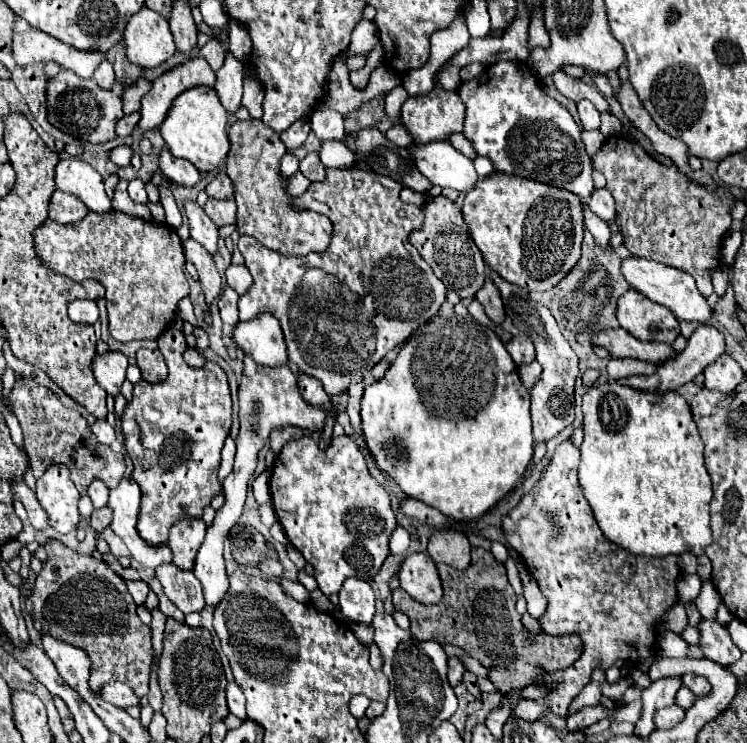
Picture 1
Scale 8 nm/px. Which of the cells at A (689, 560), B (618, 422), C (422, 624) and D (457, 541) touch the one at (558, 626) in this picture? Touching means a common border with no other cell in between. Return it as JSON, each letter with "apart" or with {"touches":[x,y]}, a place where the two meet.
{"A":{"touches":[679,565]},"B":{"touches":[599,526]},"C":{"touches":[575,660]},"D":"apart"}

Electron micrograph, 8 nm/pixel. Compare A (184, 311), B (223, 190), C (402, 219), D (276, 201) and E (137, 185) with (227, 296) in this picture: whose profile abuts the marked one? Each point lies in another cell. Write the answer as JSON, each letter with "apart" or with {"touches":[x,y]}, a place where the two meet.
{"A":"apart","B":"apart","C":{"touches":[238,307]},"D":"apart","E":"apart"}

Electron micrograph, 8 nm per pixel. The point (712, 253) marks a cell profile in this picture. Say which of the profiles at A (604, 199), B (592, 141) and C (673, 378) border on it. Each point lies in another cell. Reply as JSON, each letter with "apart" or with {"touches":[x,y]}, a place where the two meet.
{"A":{"touches":[614,201]},"B":{"touches":[600,147]},"C":"apart"}

